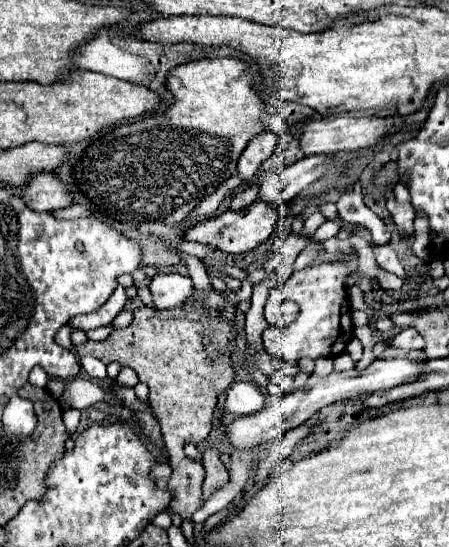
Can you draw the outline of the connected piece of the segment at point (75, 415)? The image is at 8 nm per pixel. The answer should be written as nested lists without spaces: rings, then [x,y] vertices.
[[[68,409],[64,411],[64,425],[68,429],[68,433],[76,433],[76,427],[78,427],[78,421],[80,421],[80,411],[78,409]]]

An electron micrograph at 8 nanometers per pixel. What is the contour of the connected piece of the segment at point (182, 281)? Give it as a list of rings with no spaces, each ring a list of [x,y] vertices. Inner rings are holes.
[[[158,273],[150,279],[154,309],[170,309],[182,305],[192,295],[192,279],[180,273]]]

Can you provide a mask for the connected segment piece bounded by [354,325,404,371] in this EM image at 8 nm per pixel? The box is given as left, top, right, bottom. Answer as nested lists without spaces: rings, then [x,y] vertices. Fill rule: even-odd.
[[[364,325],[364,327],[356,327],[354,329],[354,335],[360,339],[360,343],[363,345],[363,354],[361,360],[356,364],[355,369],[358,371],[366,369],[376,357],[373,355],[373,348],[376,343],[380,341],[386,341],[390,337],[396,337],[404,327],[398,327],[394,325],[388,333],[382,333],[382,331],[376,331],[372,329],[370,325]]]

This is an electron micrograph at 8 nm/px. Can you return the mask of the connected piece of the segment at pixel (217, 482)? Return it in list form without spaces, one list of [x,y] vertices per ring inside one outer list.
[[[216,445],[208,447],[204,453],[202,453],[202,467],[206,471],[206,479],[204,479],[204,499],[208,499],[214,491],[218,491],[220,487],[224,487],[228,483],[228,471],[226,467],[222,465],[220,457],[218,457],[218,449]]]

